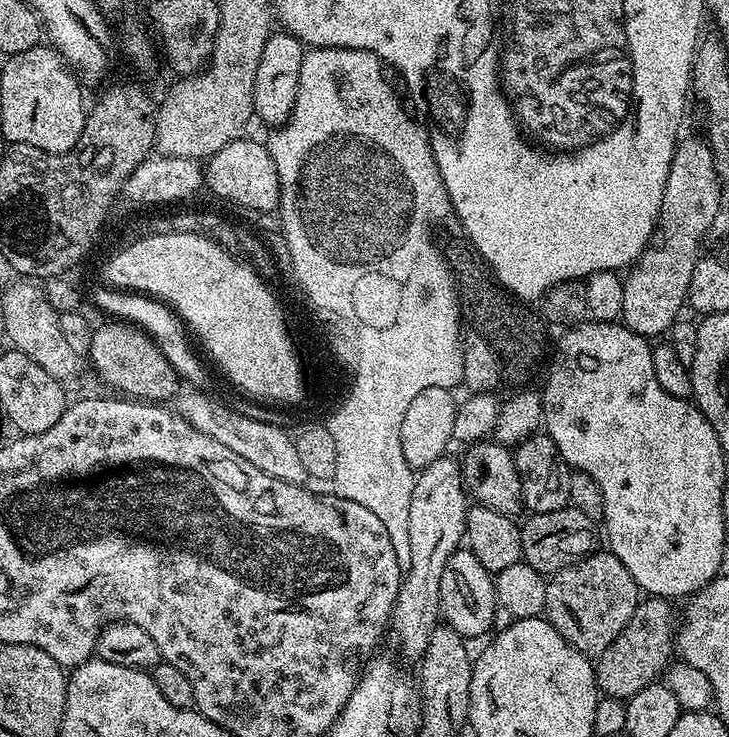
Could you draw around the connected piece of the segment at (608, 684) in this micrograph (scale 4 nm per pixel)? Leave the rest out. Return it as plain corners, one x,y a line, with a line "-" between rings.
648,598
636,607
635,614
630,618
626,630
606,646
603,654
595,657
594,667
596,670
596,685
600,687
605,696
613,696
627,702
631,696
638,694
646,686
657,683
662,673
668,667
674,656
674,641
678,627
678,612
672,609
673,601
668,598

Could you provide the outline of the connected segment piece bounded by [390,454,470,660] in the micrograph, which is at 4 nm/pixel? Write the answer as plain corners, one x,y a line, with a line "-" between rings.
445,454
416,475
409,507
410,566
401,579
398,598
392,608
390,630
401,650
413,660
423,656
430,634
440,622
440,590
442,571
450,554
461,547
466,536
469,497
466,495
460,464

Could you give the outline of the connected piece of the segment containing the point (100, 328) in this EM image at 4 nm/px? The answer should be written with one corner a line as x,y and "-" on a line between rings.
115,318
108,322
93,327
87,359
93,370
116,391
113,393
141,402
166,402
175,397
181,391
182,381
151,337
133,323

